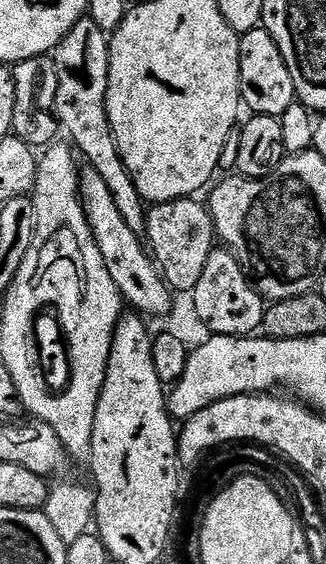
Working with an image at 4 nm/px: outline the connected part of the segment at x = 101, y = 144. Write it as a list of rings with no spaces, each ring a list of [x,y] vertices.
[[[91,17],[78,20],[74,29],[70,29],[66,37],[62,37],[55,51],[51,52],[58,73],[54,114],[59,126],[68,130],[75,150],[88,158],[87,166],[93,167],[102,177],[102,181],[106,181],[106,189],[110,189],[110,197],[114,197],[114,205],[118,205],[118,213],[122,213],[126,225],[140,233],[146,227],[146,204],[140,198],[138,189],[118,153],[116,138],[106,113],[106,89],[110,73],[109,42],[109,36]]]

